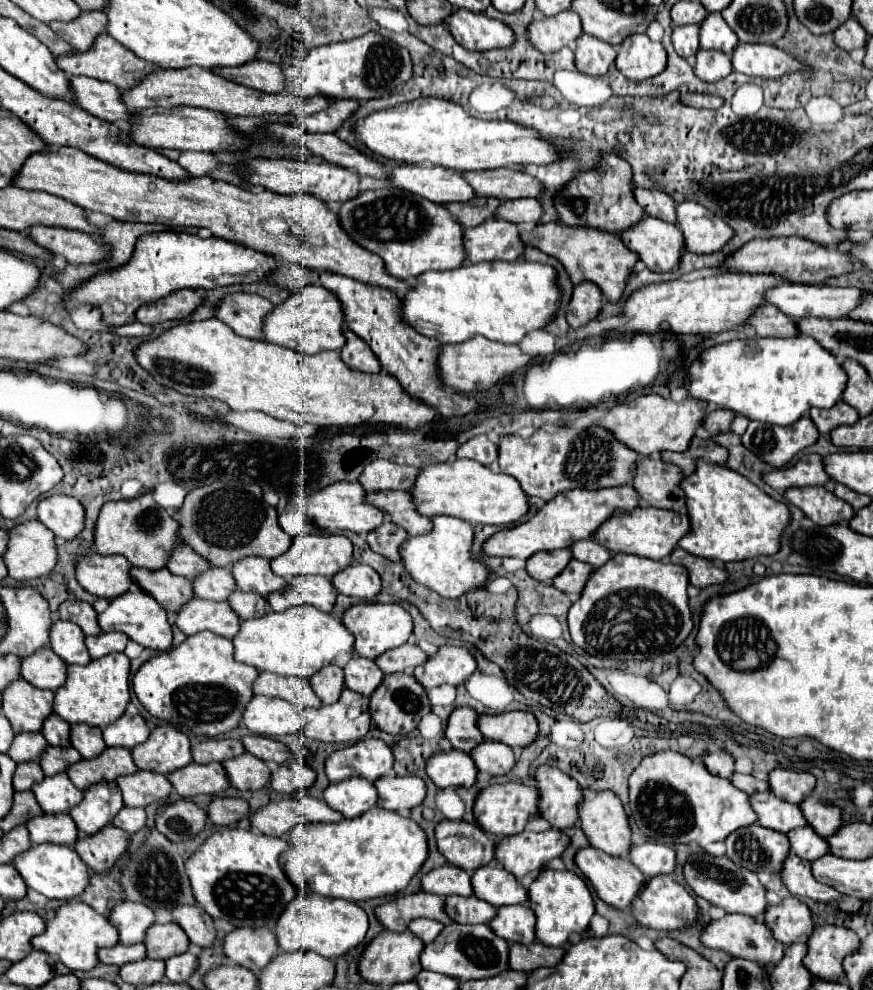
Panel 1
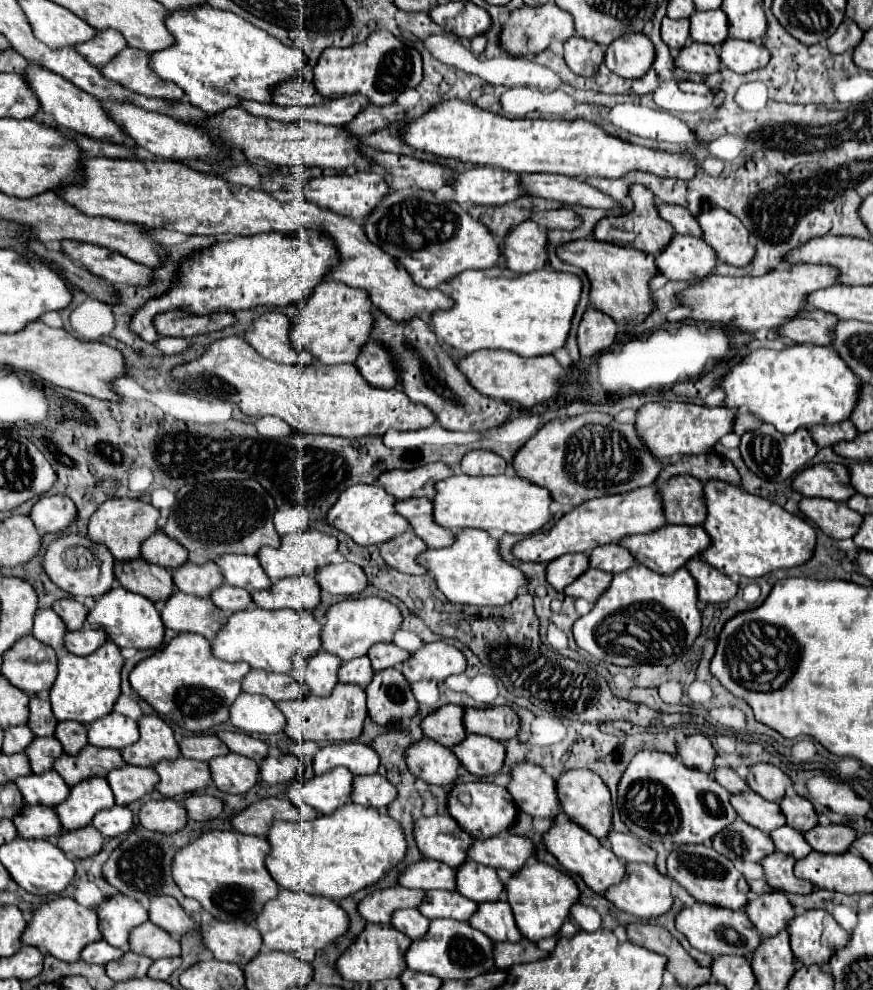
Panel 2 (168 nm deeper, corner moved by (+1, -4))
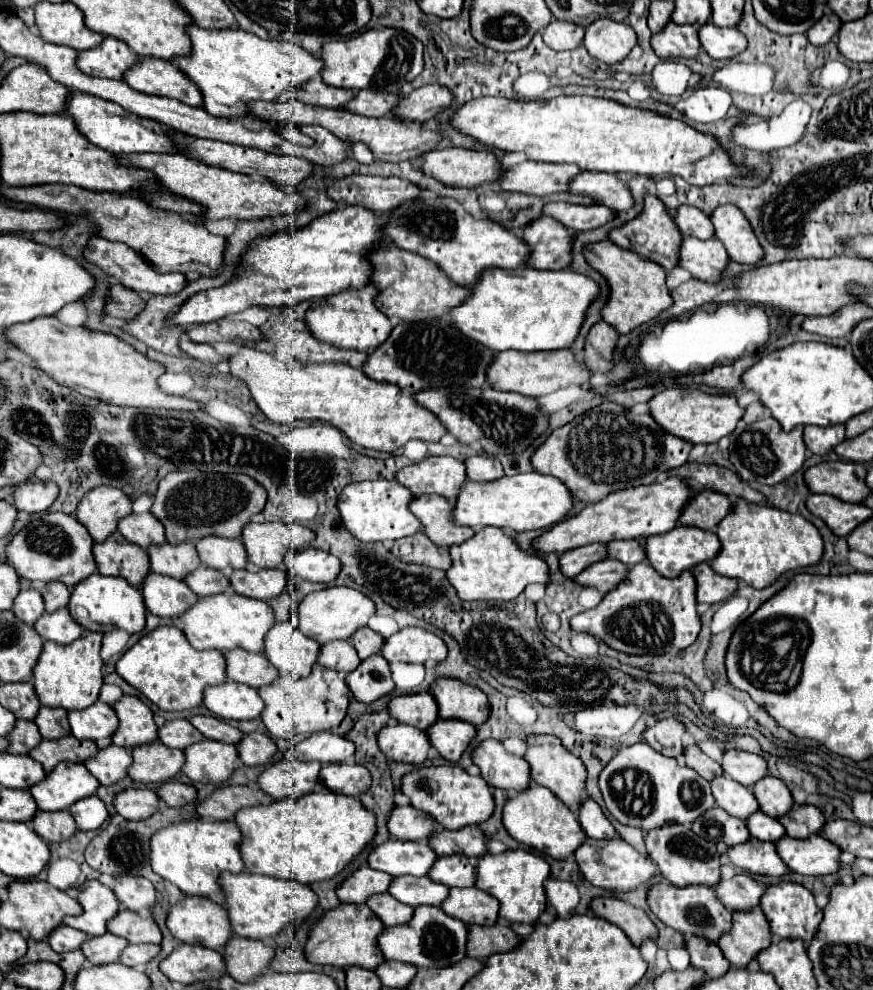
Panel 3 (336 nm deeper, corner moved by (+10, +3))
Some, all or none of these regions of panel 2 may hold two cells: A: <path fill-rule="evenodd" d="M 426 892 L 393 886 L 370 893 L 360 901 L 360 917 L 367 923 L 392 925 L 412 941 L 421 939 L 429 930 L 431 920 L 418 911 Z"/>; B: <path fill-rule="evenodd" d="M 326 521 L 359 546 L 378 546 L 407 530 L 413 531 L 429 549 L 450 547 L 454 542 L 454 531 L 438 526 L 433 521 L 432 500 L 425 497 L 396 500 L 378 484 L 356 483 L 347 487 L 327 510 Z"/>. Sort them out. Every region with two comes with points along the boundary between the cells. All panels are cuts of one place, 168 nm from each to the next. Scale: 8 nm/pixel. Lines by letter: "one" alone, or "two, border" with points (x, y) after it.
A: two, border (417, 909), (401, 908), (396, 910), (391, 916), (390, 923)
B: two, border (396, 500), (393, 503), (394, 508), (405, 519), (410, 529)

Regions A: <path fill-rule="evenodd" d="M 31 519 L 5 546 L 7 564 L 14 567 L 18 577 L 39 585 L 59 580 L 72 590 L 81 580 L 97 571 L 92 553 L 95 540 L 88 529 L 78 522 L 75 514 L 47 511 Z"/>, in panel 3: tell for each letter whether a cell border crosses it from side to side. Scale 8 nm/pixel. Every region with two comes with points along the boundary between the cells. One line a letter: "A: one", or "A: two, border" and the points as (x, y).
A: one

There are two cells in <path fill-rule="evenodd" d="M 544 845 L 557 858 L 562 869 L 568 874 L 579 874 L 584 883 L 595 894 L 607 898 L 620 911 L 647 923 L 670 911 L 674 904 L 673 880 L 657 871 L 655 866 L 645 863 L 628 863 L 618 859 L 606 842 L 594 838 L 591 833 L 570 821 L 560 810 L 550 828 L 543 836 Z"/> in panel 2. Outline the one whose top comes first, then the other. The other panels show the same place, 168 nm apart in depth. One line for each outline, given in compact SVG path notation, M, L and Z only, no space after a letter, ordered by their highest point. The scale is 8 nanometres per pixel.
M560 810L550 828L545 832L543 840L546 850L557 858L562 869L568 874L579 874L584 883L595 894L604 896L609 887L618 885L625 878L626 862L618 859L617 855L610 851L610 847L606 842L599 841L574 821L570 821L570 818L564 815L563 810Z
M628 863L626 868L625 878L621 880L621 883L609 887L604 895L618 910L625 911L637 920L647 923L656 917L663 916L673 908L675 898L671 891L673 880L669 876L661 874L655 866L645 863Z

